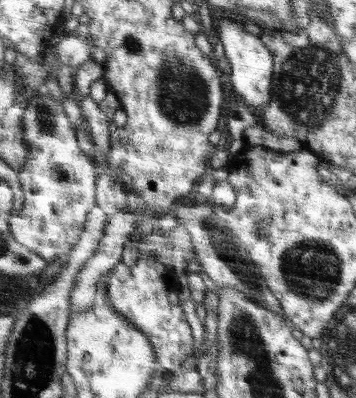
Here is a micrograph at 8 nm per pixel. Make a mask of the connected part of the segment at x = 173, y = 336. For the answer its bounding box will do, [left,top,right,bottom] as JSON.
[104,255,194,371]

